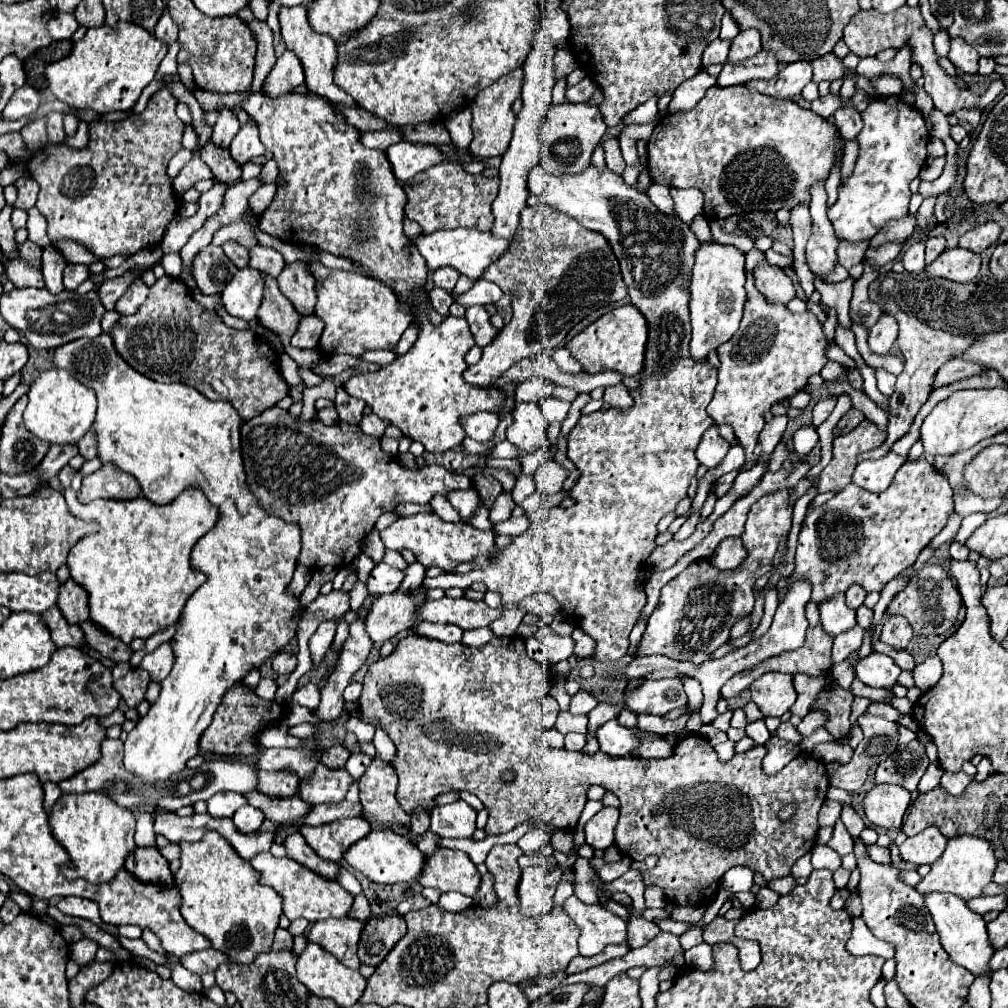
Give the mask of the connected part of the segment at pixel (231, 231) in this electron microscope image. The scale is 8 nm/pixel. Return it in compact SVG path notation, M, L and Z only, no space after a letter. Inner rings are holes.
M233 221L233 223L227 223L223 227L219 227L213 235L213 245L223 245L227 241L237 241L241 243L243 247L251 249L257 245L257 239L255 235L251 233L251 225L245 223L245 221Z

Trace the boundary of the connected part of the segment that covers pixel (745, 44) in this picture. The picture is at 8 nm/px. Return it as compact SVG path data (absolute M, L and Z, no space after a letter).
M757 29L739 31L739 35L731 41L729 61L741 61L741 59L753 57L759 49L761 49L761 37L759 37Z

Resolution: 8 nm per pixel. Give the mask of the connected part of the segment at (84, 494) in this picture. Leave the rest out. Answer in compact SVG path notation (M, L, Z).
M105 463L99 471L83 479L81 489L77 491L77 499L81 503L91 503L95 499L129 501L139 497L139 491L139 485L129 473L117 469L117 465L113 463Z

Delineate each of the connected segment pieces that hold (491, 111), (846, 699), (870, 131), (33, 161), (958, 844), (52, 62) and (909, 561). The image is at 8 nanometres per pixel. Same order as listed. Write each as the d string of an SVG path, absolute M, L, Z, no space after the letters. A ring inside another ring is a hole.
M521 67L509 71L507 75L503 75L501 79L497 79L493 85L481 89L481 93L477 93L477 99L471 103L471 113L473 113L473 141L469 151L475 157L481 159L489 159L489 157L501 157L511 141L511 133L513 133L513 121L515 121L515 113L511 111L511 105L515 99L519 99L521 95Z
M831 679L825 683L821 693L817 695L815 703L811 705L811 711L827 713L827 721L823 727L829 731L829 735L833 739L841 739L851 729L851 721L849 721L851 703L853 703L853 695L849 691L841 689L837 685L837 681Z
M875 97L869 101L867 109L861 113L863 129L857 135L859 143L859 157L855 161L851 177L839 185L839 197L829 207L827 217L835 229L835 235L847 241L865 241L871 239L887 221L901 219L909 211L909 183L919 175L921 167L927 159L927 143L929 143L929 129L925 125L925 119L919 111L905 105L899 97Z
M179 75L163 77L165 87L161 87L147 103L145 111L123 121L89 123L89 143L85 149L75 149L65 143L45 145L31 153L27 161L27 173L39 185L37 209L49 223L51 243L71 239L83 245L97 259L107 259L113 255L135 255L137 251L159 245L169 221L179 211L179 201L171 189L171 179L167 175L167 165L171 157L181 149L183 121L175 115L177 97L169 91L169 83L181 81Z
M957 835L947 841L947 849L931 865L929 875L923 877L925 881L921 881L915 889L921 894L937 891L937 893L953 893L961 899L971 899L981 895L983 887L991 883L995 865L997 865L997 859L993 857L993 847L989 845L989 841L981 841L979 837L973 837L973 835Z
M119 21L115 29L109 25L87 29L85 39L79 43L71 39L53 41L49 47L25 59L23 69L27 83L37 91L49 89L57 99L75 109L113 113L129 111L137 103L141 91L153 81L155 71L165 55L167 45L157 41L153 33L135 23Z
M925 459L907 461L891 481L889 489L883 493L869 493L849 483L841 493L823 503L821 507L809 509L799 533L799 545L795 553L795 573L793 577L809 577L813 585L813 597L817 605L831 597L833 593L845 591L851 585L861 585L867 593L883 591L883 587L903 569L911 567L919 557L921 549L945 527L949 515L953 513L953 493L949 481L939 473L933 473L933 465Z

